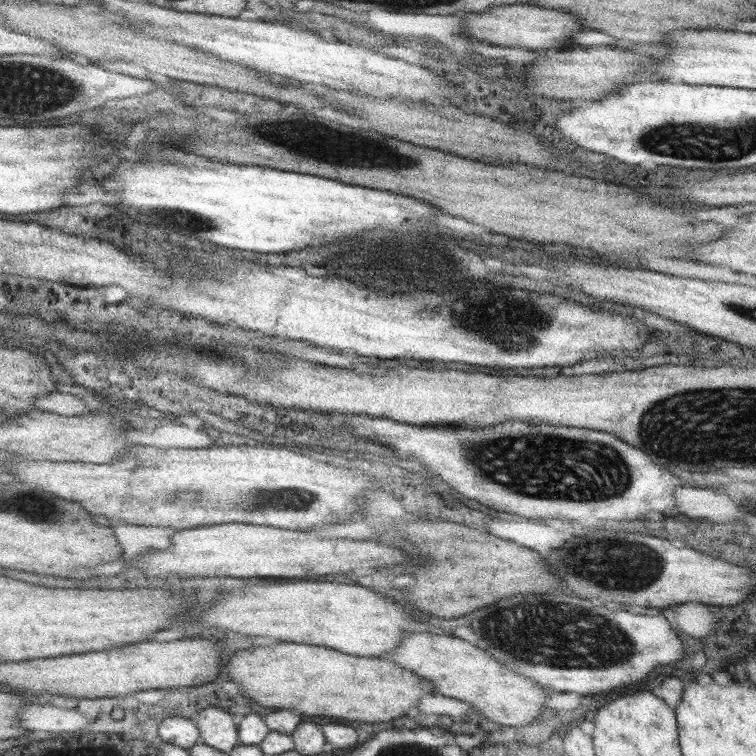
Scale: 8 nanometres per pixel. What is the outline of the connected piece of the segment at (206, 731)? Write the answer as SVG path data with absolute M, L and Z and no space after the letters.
M212 706L202 712L199 727L203 732L203 740L222 752L231 753L241 743L240 725L234 720L234 713Z

